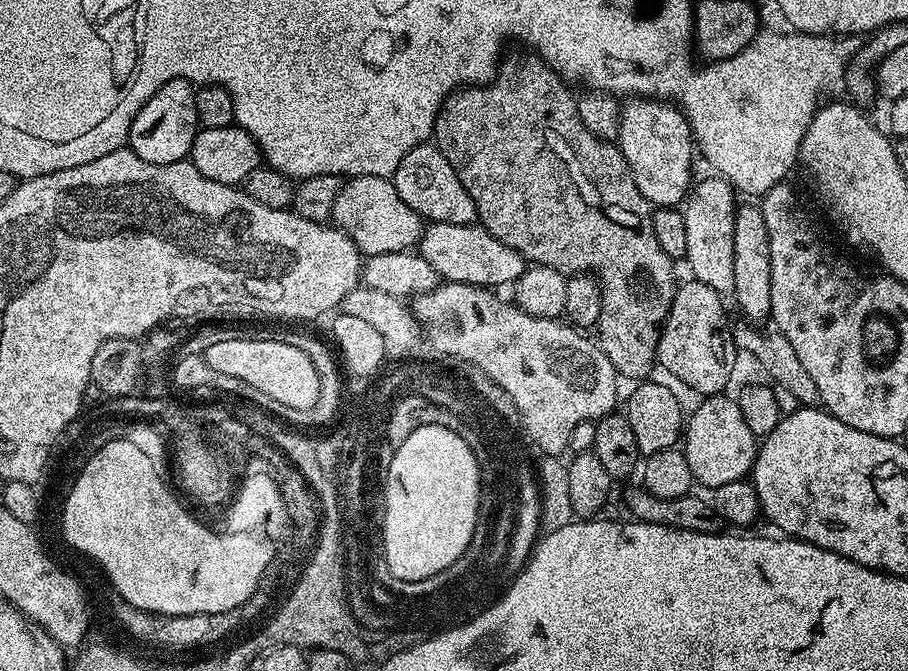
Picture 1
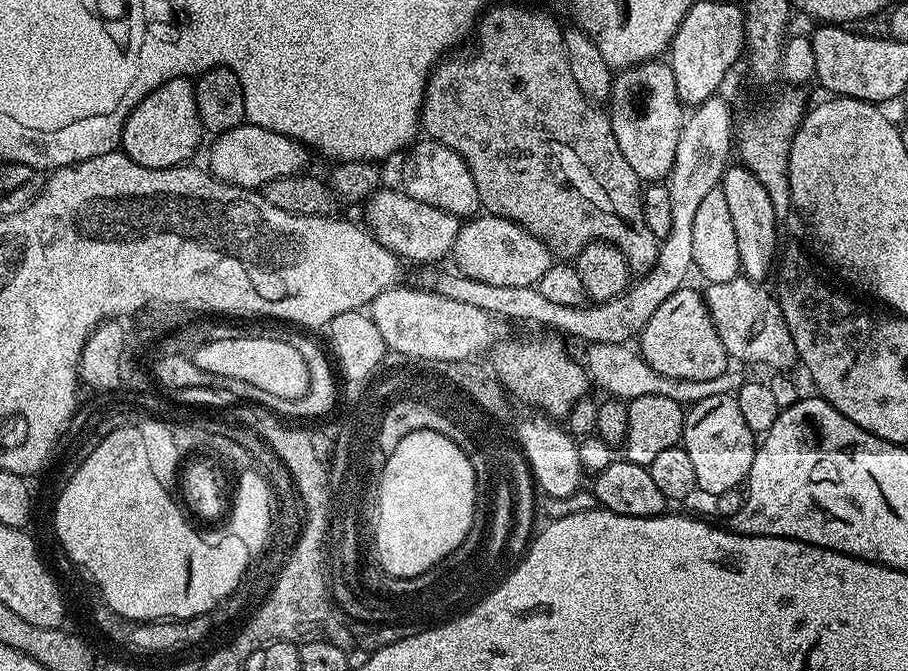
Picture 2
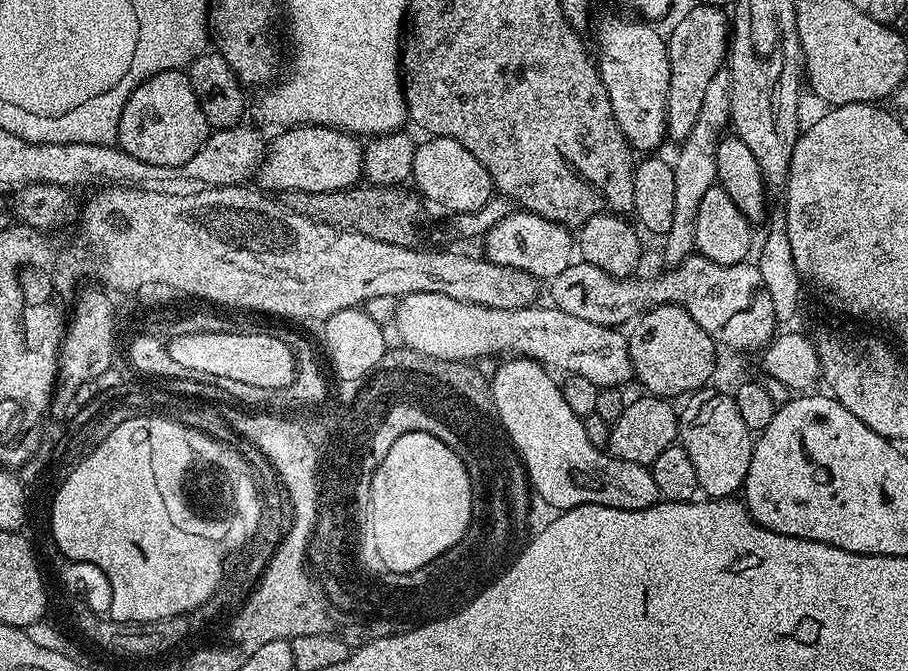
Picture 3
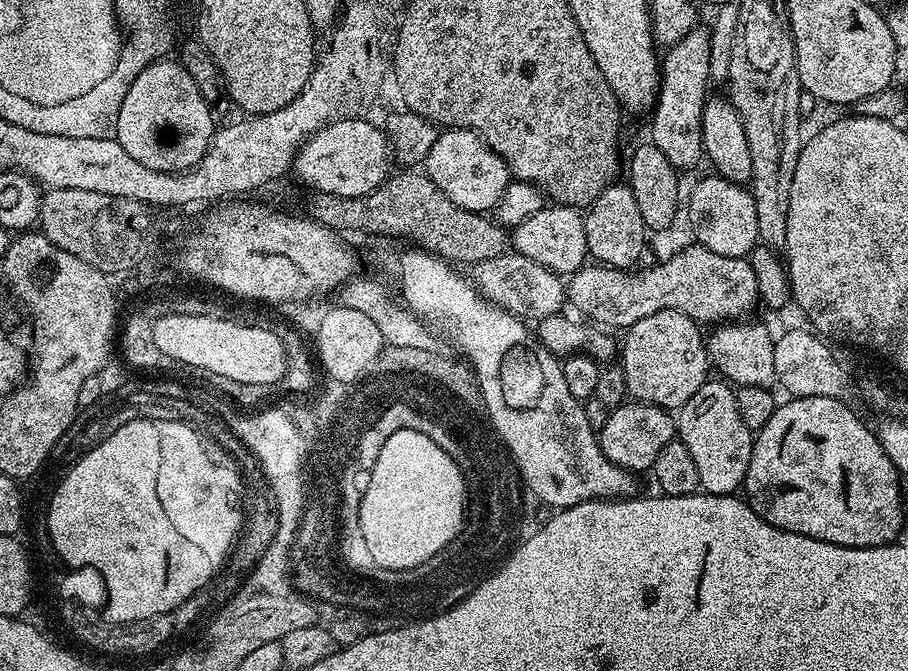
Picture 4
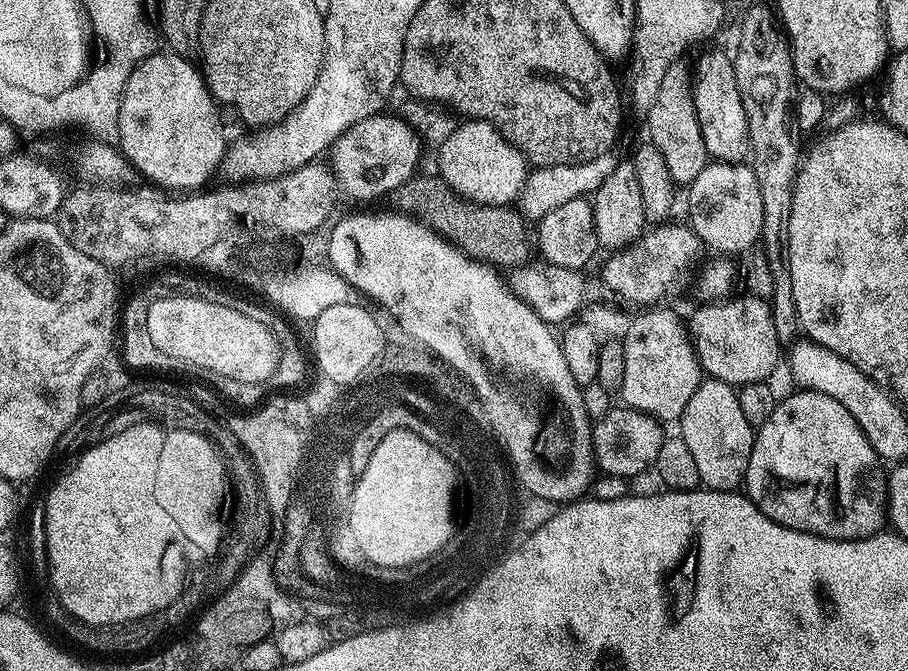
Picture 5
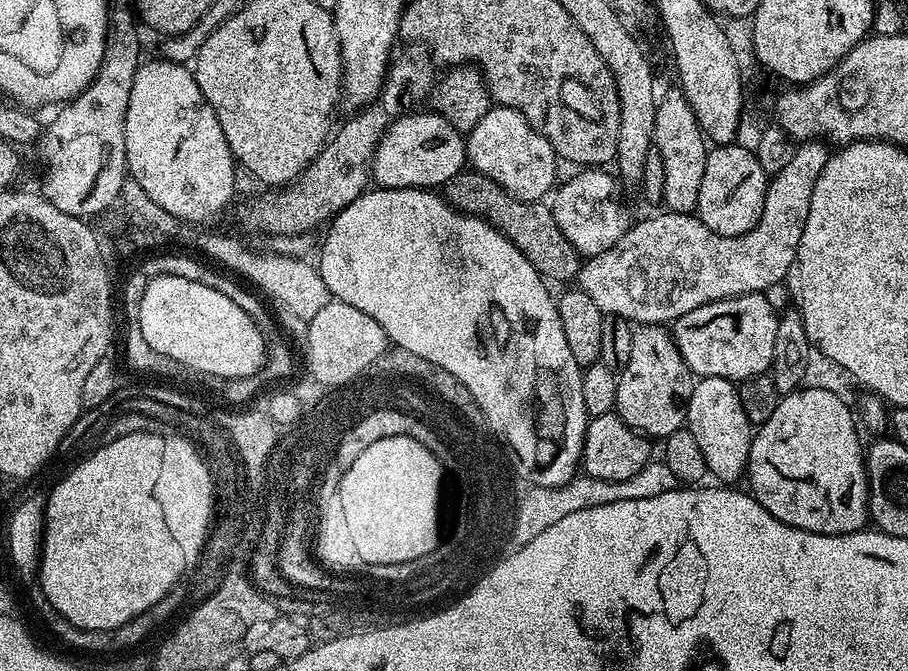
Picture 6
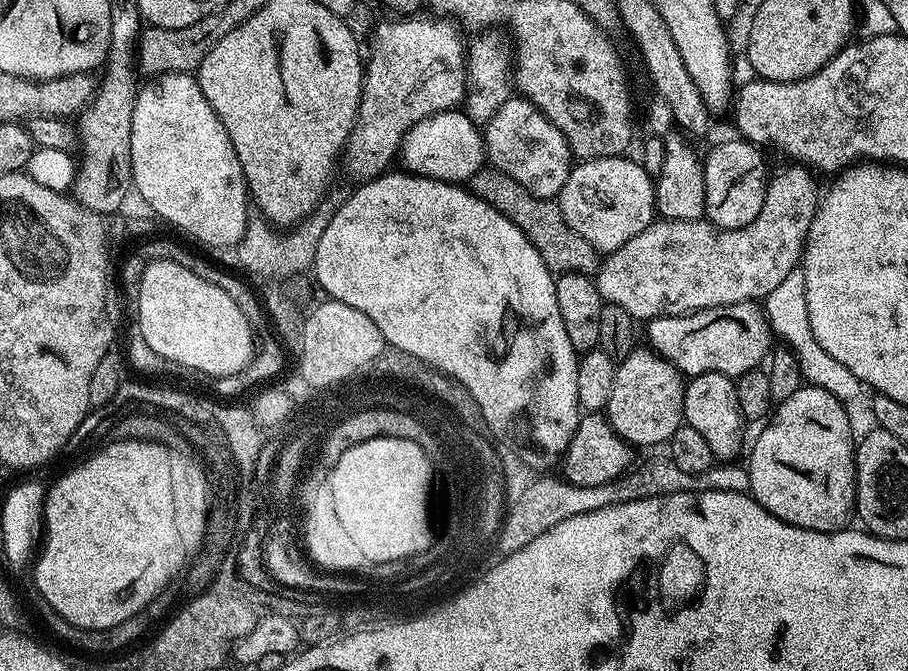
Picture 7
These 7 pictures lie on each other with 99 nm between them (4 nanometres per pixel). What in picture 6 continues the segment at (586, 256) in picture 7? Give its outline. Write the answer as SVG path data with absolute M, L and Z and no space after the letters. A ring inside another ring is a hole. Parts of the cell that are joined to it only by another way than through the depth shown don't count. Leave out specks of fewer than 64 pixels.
M465 170L450 183L443 185L442 195L459 212L487 220L502 235L510 238L510 242L514 242L514 246L526 254L526 258L539 270L545 281L572 282L580 273L582 257L574 250L574 246L570 246L570 242L566 242L566 234L558 230L558 222L554 222L554 214L547 203L514 198L506 189L498 186L498 182L475 170Z

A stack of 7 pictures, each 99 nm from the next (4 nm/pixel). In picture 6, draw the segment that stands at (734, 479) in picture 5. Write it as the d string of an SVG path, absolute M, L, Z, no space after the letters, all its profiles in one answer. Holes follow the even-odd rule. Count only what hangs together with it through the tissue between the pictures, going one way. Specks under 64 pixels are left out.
M713 376L699 377L693 383L688 399L686 427L698 441L709 473L713 477L716 475L721 485L735 485L735 480L747 473L754 426L746 418L746 410L742 410L740 389L733 381Z

